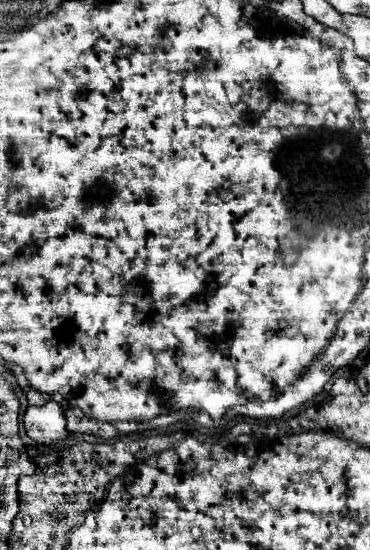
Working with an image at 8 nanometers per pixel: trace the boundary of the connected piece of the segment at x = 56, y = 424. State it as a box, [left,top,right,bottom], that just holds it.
[24,401,66,447]

